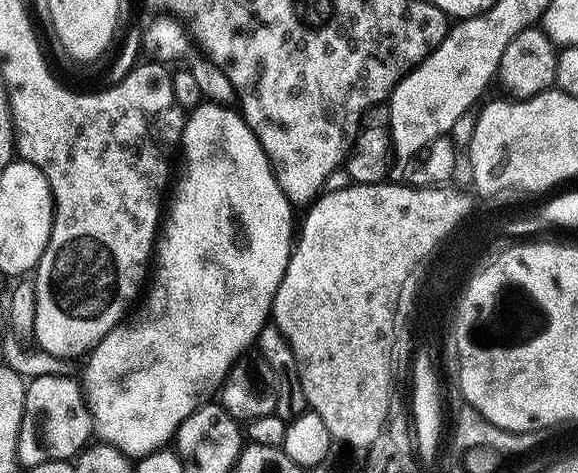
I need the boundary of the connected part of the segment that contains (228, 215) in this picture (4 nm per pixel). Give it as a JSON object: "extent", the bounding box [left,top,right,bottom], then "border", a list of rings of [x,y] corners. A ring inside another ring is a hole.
{"extent":[82,101,294,457],"border":[[[202,101],[187,112],[184,121],[184,135],[180,138],[182,155],[184,151],[184,172],[180,180],[175,180],[174,190],[170,195],[170,202],[166,207],[166,214],[162,219],[162,230],[154,244],[154,264],[156,263],[156,276],[150,279],[150,286],[143,296],[142,302],[131,312],[128,318],[117,323],[110,333],[106,333],[95,347],[91,348],[92,360],[88,363],[88,372],[82,378],[82,387],[86,392],[87,402],[90,404],[91,414],[94,416],[94,431],[103,442],[110,443],[119,448],[124,455],[137,457],[136,455],[151,456],[153,451],[161,450],[164,443],[175,436],[176,431],[190,417],[197,407],[201,406],[209,398],[208,395],[217,390],[228,370],[236,364],[236,360],[245,354],[248,346],[255,344],[260,337],[260,331],[269,322],[272,313],[272,302],[278,293],[278,285],[286,273],[286,265],[292,256],[294,246],[294,223],[292,227],[293,204],[288,202],[284,190],[280,188],[280,182],[272,171],[272,163],[268,160],[268,154],[262,149],[260,139],[249,129],[239,110],[223,107],[220,103],[208,103]]]}

